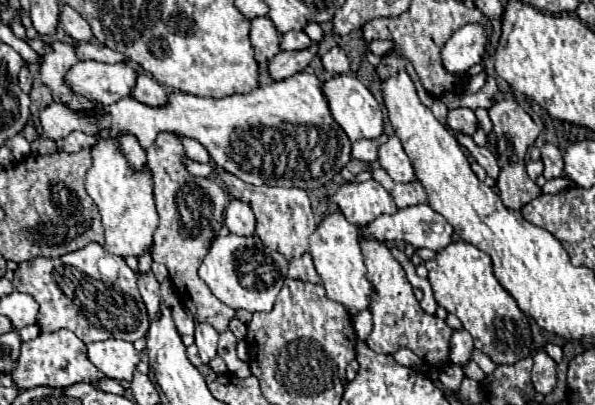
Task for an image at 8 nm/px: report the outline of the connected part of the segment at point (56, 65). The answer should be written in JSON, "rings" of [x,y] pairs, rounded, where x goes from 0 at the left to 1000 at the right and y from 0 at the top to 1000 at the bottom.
{"rings":[[[84,101],[81,116],[84,116],[84,131],[77,131],[67,156],[67,195],[74,210],[84,215],[87,235],[94,235],[97,249],[114,254],[114,264],[128,264],[131,274],[145,274],[165,259],[148,244],[134,244],[131,235],[114,235],[114,215],[108,215],[108,175],[114,175],[114,165],[131,156],[128,111]]]}

